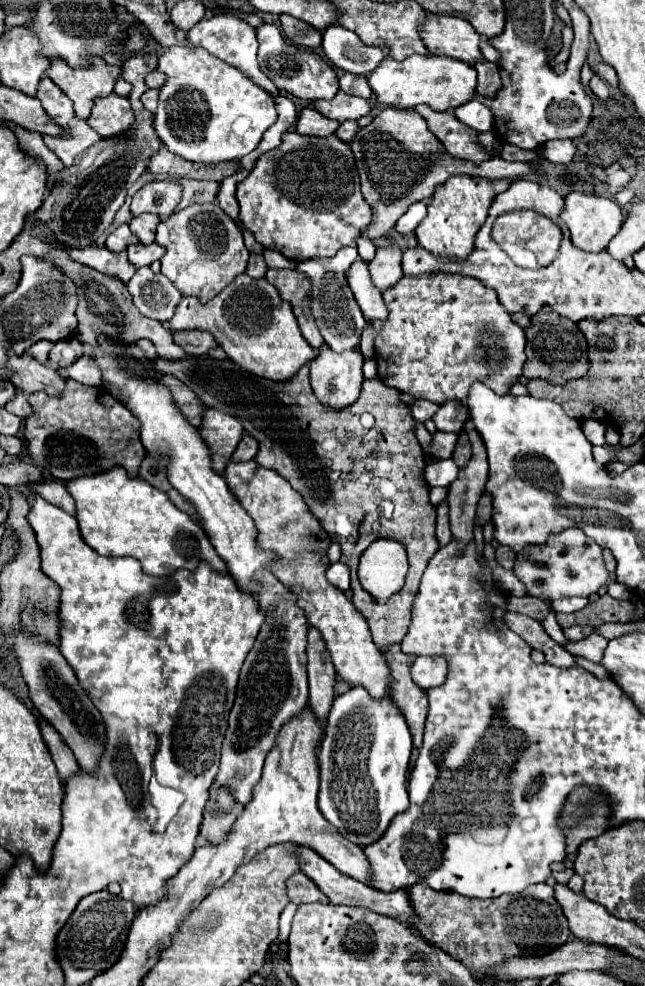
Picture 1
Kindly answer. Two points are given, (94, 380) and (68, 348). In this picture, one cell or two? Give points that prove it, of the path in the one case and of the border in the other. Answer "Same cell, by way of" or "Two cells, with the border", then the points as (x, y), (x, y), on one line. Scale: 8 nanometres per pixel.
Two cells, with the border (58, 368), (73, 366), (74, 362), (77, 362), (86, 352), (88, 352)

